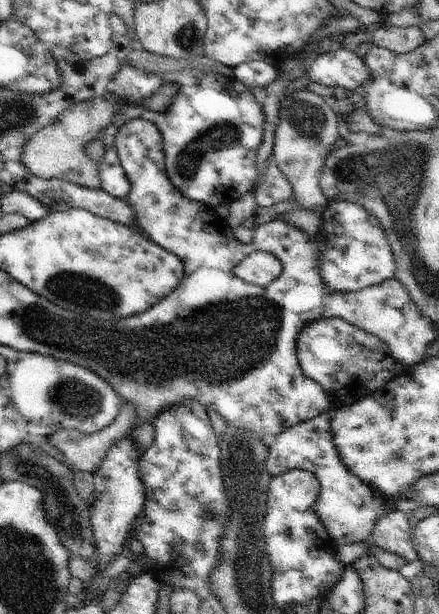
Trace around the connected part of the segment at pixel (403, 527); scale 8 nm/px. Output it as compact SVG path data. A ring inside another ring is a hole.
M395 510L378 519L372 530L370 541L383 550L395 553L406 560L421 562L411 536L412 529L407 515L402 511Z

